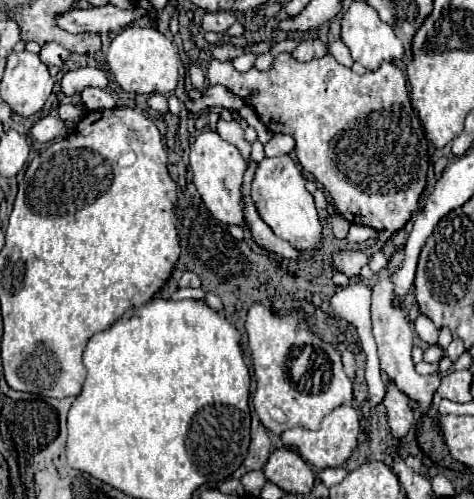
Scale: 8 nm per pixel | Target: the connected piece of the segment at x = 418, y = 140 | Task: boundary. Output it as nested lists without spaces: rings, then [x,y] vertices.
[[[280,53],[272,61],[268,71],[252,67],[246,73],[238,73],[232,61],[210,59],[206,67],[210,85],[222,85],[240,99],[250,97],[250,107],[270,133],[286,133],[296,141],[294,153],[304,171],[308,171],[330,195],[336,211],[350,223],[366,225],[376,231],[400,231],[406,221],[416,213],[418,199],[426,185],[428,173],[428,141],[422,131],[420,119],[414,113],[406,89],[404,73],[384,61],[376,71],[364,75],[340,65],[332,55],[320,59],[298,61],[290,53]]]

